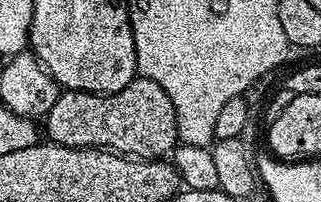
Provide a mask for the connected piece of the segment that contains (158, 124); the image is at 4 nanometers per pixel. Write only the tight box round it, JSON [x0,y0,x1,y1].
[44,76,179,160]

